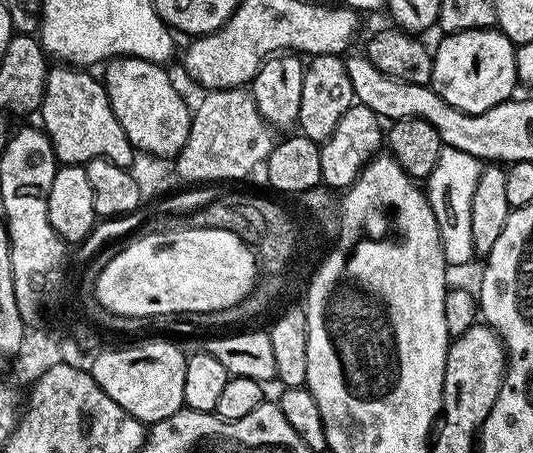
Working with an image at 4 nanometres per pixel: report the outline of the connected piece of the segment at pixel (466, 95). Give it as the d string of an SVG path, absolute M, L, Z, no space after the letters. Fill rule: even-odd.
M469 29L468 31L452 31L442 36L443 40L433 51L433 73L430 87L453 109L461 109L465 113L485 113L485 109L493 109L493 105L501 105L516 94L517 65L515 64L516 44L509 36L498 29Z

